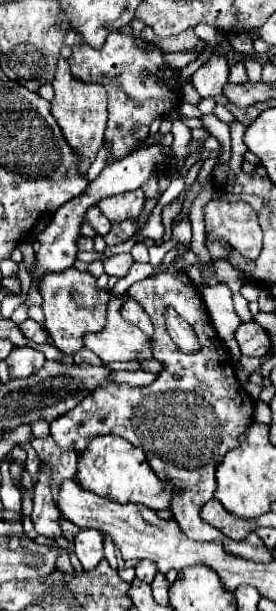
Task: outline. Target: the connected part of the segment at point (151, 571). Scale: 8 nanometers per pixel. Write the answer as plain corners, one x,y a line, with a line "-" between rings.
140,560
140,562
136,564
136,578
144,580
144,582
148,582
148,584
154,580
156,572
158,572
158,568
154,568
154,562
152,562
152,560

